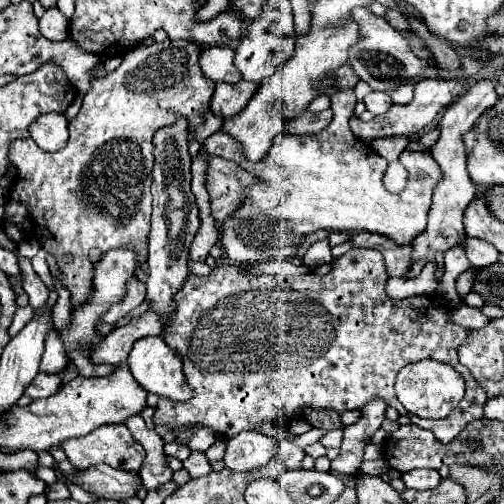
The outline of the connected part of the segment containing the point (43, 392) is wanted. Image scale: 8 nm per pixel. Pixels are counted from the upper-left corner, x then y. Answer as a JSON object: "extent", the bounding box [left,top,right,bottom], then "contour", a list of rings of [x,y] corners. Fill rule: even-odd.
{"extent":[25,373,63,399],"contour":[[[39,373],[33,383],[27,387],[25,395],[29,395],[31,399],[45,399],[55,395],[55,391],[59,391],[59,387],[63,385],[61,375],[47,375],[47,373]]]}

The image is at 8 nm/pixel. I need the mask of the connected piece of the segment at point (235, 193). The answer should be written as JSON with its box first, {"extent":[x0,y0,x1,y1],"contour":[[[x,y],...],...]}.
{"extent":[205,155,253,221],"contour":[[[211,155],[205,189],[211,197],[211,215],[215,221],[227,219],[233,211],[237,211],[241,199],[245,197],[245,187],[253,183],[253,177],[237,167],[233,161]]]}

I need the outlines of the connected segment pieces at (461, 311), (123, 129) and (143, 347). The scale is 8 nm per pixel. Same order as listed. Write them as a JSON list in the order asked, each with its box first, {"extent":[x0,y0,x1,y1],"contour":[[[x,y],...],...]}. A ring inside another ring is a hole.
[{"extent":[453,303,491,329],"contour":[[[461,303],[455,311],[453,311],[453,323],[459,323],[463,327],[469,327],[469,329],[481,329],[489,323],[491,319],[487,315],[481,313],[479,307],[469,307],[465,303]]]},{"extent":[3,41,213,313],"contour":[[[171,41],[155,43],[151,47],[137,47],[129,51],[121,65],[105,77],[91,83],[91,91],[83,97],[79,113],[69,121],[69,141],[63,149],[47,153],[35,145],[31,137],[17,139],[11,143],[9,161],[17,169],[13,183],[11,203],[5,205],[3,223],[15,225],[25,231],[27,225],[37,233],[43,249],[55,255],[61,283],[71,293],[71,313],[81,307],[93,291],[93,267],[89,261],[89,249],[131,249],[139,265],[147,263],[147,235],[151,217],[151,137],[159,127],[175,123],[175,115],[183,115],[189,121],[189,133],[203,123],[203,109],[209,105],[213,95],[213,83],[203,75],[199,67],[199,45],[193,41]],[[65,255],[71,259],[65,261]]]},{"extent":[129,337,193,403],"contour":[[[163,337],[139,339],[135,343],[135,347],[131,349],[131,353],[129,353],[129,367],[131,367],[131,373],[137,379],[137,383],[149,393],[155,393],[155,395],[165,397],[165,399],[175,401],[175,403],[185,403],[185,401],[189,401],[193,397],[193,389],[187,385],[179,353],[173,351],[163,341]]]}]

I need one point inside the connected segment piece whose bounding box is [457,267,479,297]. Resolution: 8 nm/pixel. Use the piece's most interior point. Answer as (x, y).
(464, 282)

